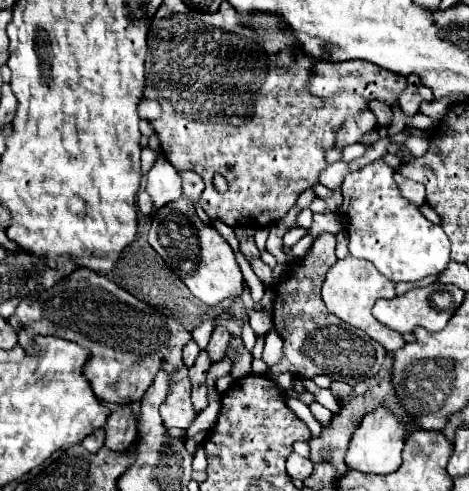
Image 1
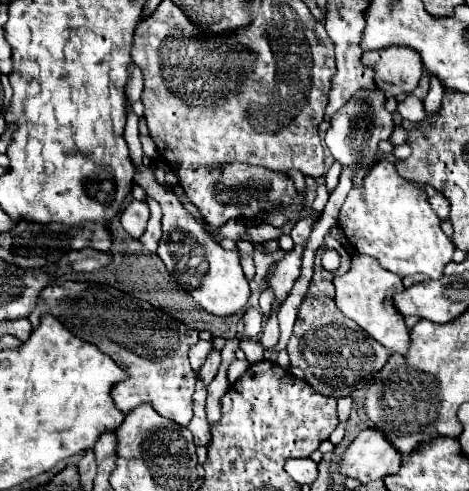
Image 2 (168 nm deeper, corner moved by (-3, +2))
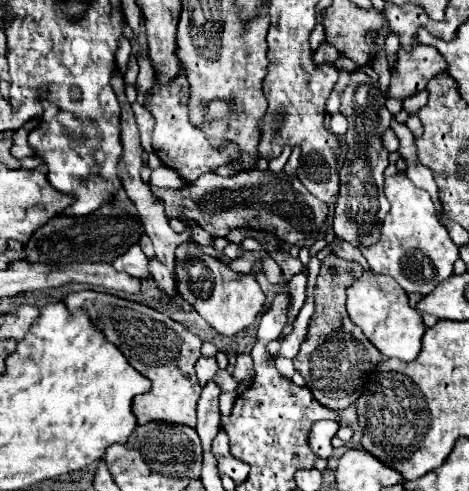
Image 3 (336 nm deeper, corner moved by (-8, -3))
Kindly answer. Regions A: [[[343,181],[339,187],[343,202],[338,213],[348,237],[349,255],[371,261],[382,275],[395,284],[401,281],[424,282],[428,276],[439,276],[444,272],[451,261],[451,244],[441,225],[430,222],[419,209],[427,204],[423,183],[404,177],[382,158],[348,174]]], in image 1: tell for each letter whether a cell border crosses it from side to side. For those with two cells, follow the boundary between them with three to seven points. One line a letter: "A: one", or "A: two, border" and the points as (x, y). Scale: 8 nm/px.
A: two, border (396, 171), (393, 178), (399, 191), (418, 208)

